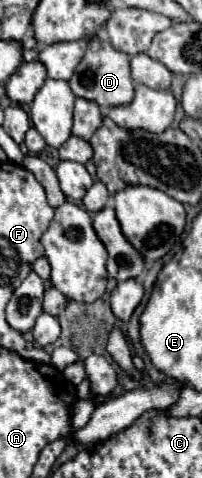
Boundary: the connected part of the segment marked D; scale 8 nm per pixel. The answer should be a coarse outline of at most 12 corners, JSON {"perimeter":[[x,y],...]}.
{"perimeter":[[92,38],[70,78],[102,108],[130,104],[130,56]]}

